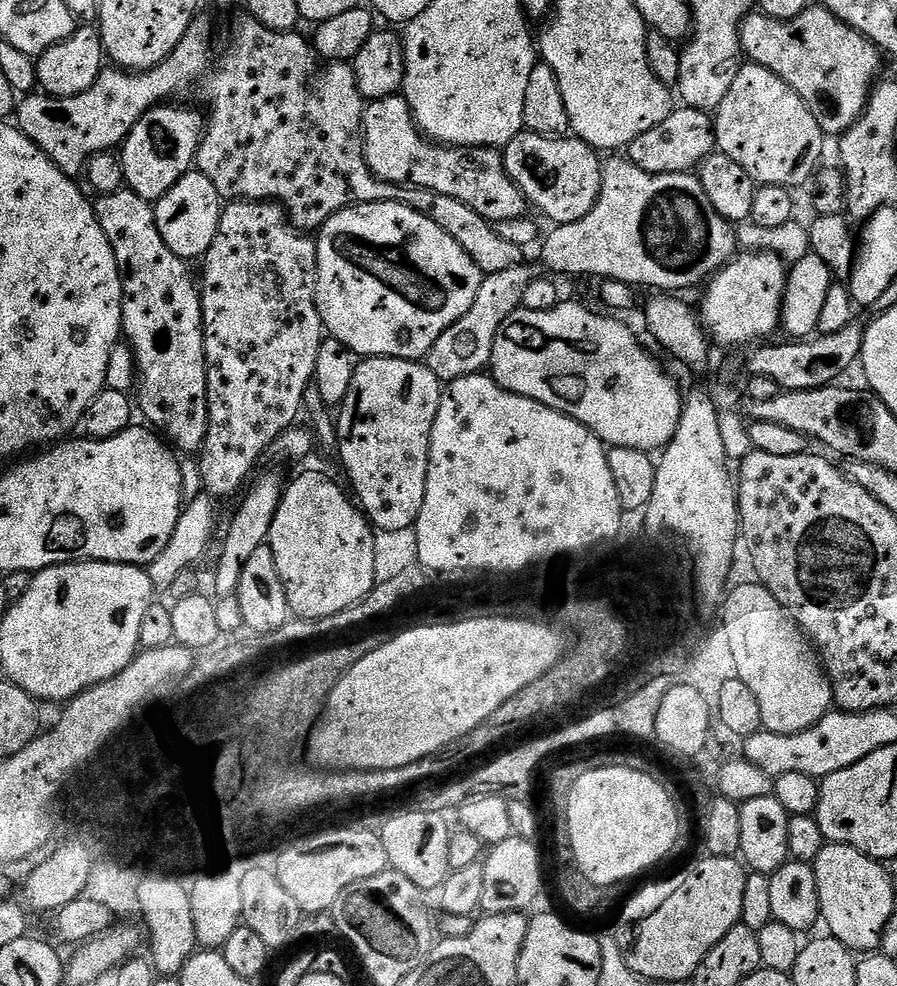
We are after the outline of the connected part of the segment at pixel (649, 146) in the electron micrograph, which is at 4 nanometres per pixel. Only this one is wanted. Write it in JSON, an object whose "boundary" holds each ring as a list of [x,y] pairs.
{"boundary":[[[680,106],[669,116],[662,118],[662,122],[658,122],[658,126],[646,130],[646,134],[638,134],[638,138],[634,138],[634,142],[628,145],[626,156],[632,161],[635,168],[641,168],[643,172],[657,176],[658,174],[678,174],[679,172],[691,173],[693,170],[699,169],[700,165],[704,163],[704,159],[715,151],[717,151],[716,125],[713,117],[701,108]]]}

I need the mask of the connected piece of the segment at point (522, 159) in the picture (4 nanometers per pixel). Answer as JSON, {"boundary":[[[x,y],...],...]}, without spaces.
{"boundary":[[[522,131],[503,145],[504,165],[525,200],[553,225],[577,223],[590,214],[602,190],[603,163],[597,149],[579,138],[557,138]]]}

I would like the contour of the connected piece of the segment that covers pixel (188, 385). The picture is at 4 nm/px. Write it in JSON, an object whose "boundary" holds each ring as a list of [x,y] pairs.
{"boundary":[[[125,186],[118,192],[100,196],[94,207],[98,222],[114,250],[114,258],[118,262],[124,283],[122,336],[127,347],[132,350],[132,357],[136,359],[138,387],[134,396],[138,401],[139,415],[141,412],[149,420],[145,421],[153,429],[159,430],[173,449],[181,453],[199,453],[208,430],[208,363],[204,349],[201,289],[197,277],[195,280],[188,269],[191,267],[176,256],[170,246],[166,246],[166,242],[162,242],[162,234],[158,234],[156,225],[155,207],[137,192],[133,192],[131,187]]]}

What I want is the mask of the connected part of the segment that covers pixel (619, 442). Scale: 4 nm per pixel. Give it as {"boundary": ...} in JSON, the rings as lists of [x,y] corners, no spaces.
{"boundary":[[[557,302],[550,310],[526,310],[521,306],[502,326],[498,338],[494,342],[492,351],[492,363],[490,365],[490,375],[492,379],[497,380],[506,390],[510,390],[519,396],[534,398],[534,402],[542,402],[586,426],[593,432],[597,438],[608,448],[629,448],[630,450],[642,450],[649,454],[657,450],[663,450],[668,447],[668,443],[674,438],[674,434],[680,425],[680,415],[684,410],[684,396],[680,392],[673,378],[668,376],[665,370],[658,364],[657,360],[650,356],[647,350],[640,344],[635,334],[620,320],[611,315],[599,316],[596,312],[591,312],[588,308],[583,308],[580,304],[564,304]]]}

